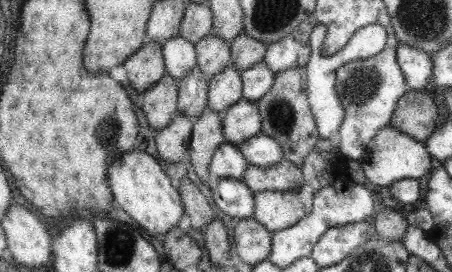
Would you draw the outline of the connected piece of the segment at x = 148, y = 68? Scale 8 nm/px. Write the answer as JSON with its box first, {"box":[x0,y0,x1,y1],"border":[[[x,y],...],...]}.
{"box":[123,40,165,93],"border":[[[148,40],[138,52],[123,61],[129,84],[138,93],[143,93],[163,77],[165,68],[162,45]]]}

